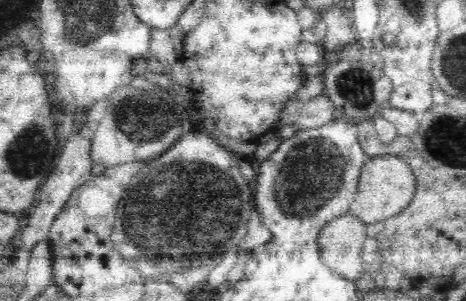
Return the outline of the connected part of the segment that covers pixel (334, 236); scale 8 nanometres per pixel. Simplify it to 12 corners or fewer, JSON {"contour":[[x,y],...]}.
{"contour":[[349,212],[317,239],[324,265],[365,283],[368,225]]}

